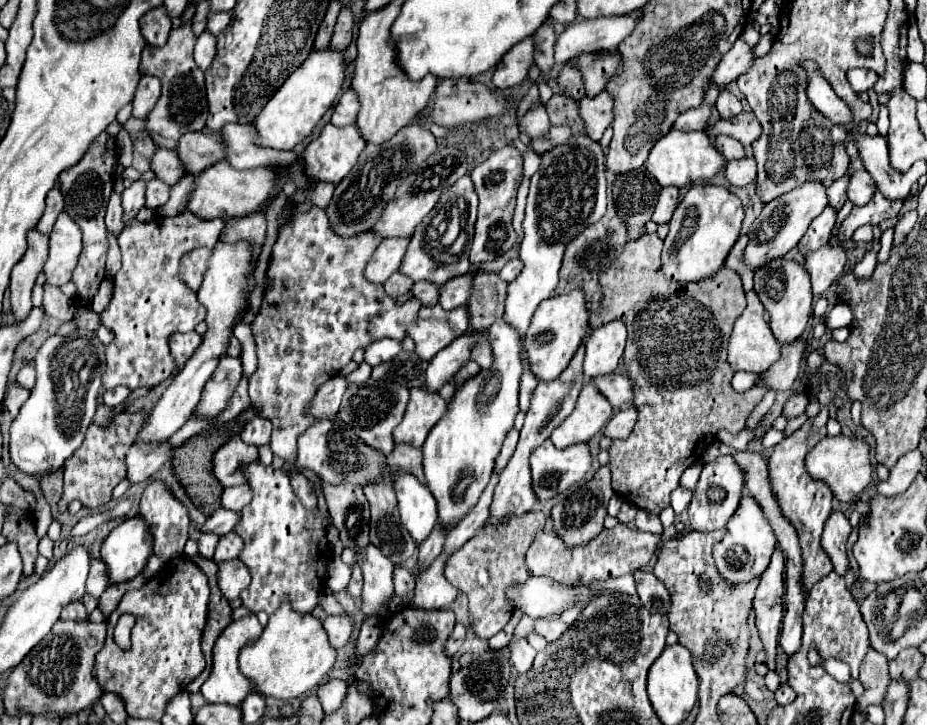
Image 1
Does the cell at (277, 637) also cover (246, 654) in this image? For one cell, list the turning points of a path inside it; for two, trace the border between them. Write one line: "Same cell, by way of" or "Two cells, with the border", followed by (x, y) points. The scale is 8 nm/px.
Same cell, by way of (261, 652)

